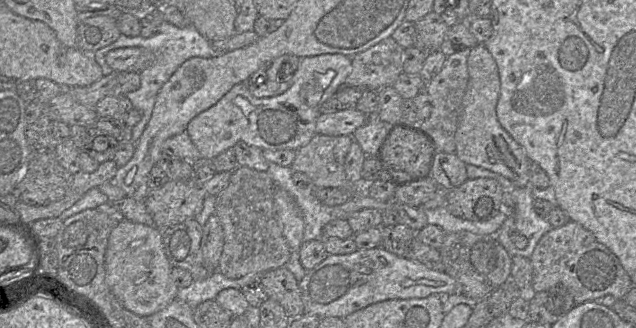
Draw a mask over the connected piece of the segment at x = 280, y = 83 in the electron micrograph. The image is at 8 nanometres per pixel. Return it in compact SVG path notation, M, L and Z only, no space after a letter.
M284 54L267 62L247 80L249 91L257 98L284 93L291 87L301 59L296 55Z

